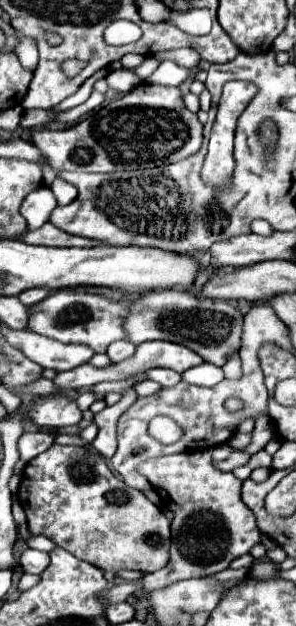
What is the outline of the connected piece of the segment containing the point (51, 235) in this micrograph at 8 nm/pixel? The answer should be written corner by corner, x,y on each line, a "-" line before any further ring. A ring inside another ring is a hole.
45,222
39,230
29,230
21,240
27,244
39,244
39,246
101,246
105,244
105,242
67,234
59,230
57,226
53,226
51,222

